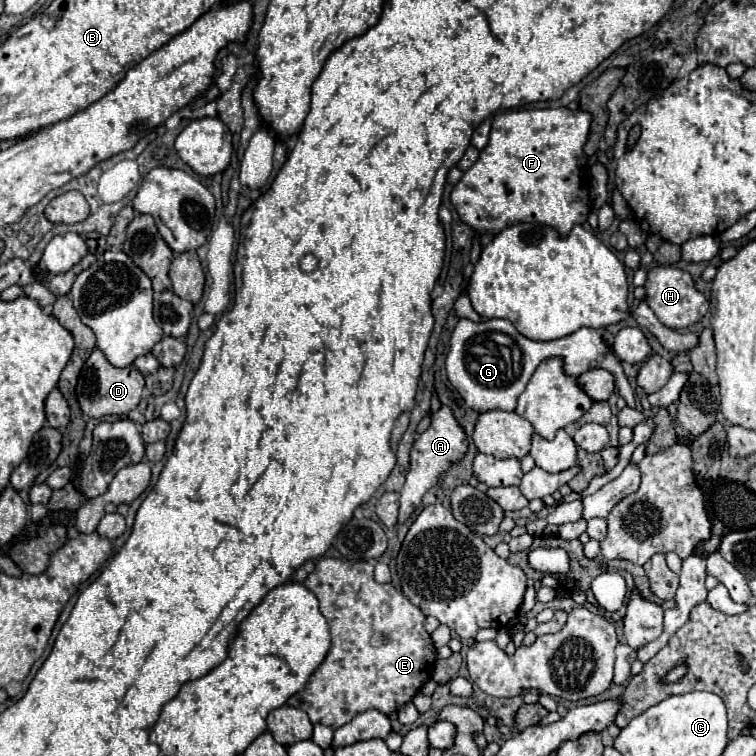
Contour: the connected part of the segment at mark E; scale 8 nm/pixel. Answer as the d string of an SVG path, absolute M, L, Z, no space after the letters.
M321 558L315 564L315 570L307 576L305 586L313 590L321 602L321 612L329 622L333 644L323 664L311 676L309 686L303 692L291 696L287 704L305 710L313 724L325 724L335 730L365 710L373 708L389 716L411 702L431 678L435 666L435 646L429 632L425 630L423 612L401 592L397 592L391 582L377 584L373 578L373 564L369 562L349 564L335 558Z

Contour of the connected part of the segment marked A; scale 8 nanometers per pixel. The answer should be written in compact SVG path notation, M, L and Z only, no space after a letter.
M441 406L431 416L429 428L423 434L419 434L419 438L413 442L409 472L405 476L405 486L403 486L401 496L399 496L399 524L403 524L415 512L415 508L419 506L425 492L439 482L441 474L445 470L449 470L455 462L459 462L467 454L467 444L469 444L467 434L465 434L463 426L457 422L453 410L449 406Z

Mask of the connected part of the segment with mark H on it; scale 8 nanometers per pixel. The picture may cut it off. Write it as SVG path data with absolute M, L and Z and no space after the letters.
M655 266L655 268L651 268L649 274L647 274L645 288L647 288L645 302L655 312L659 322L665 324L671 330L681 330L681 328L687 328L691 324L699 322L709 310L709 300L695 288L689 272L685 272L681 268L675 268L675 266Z

